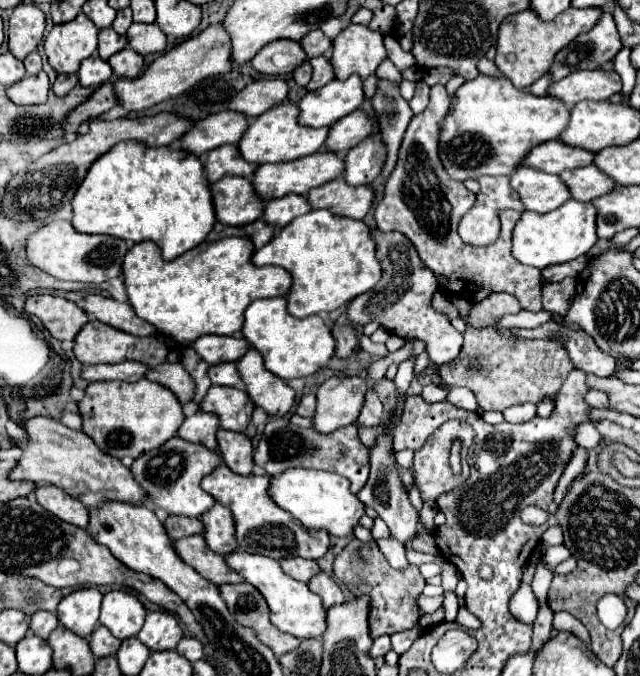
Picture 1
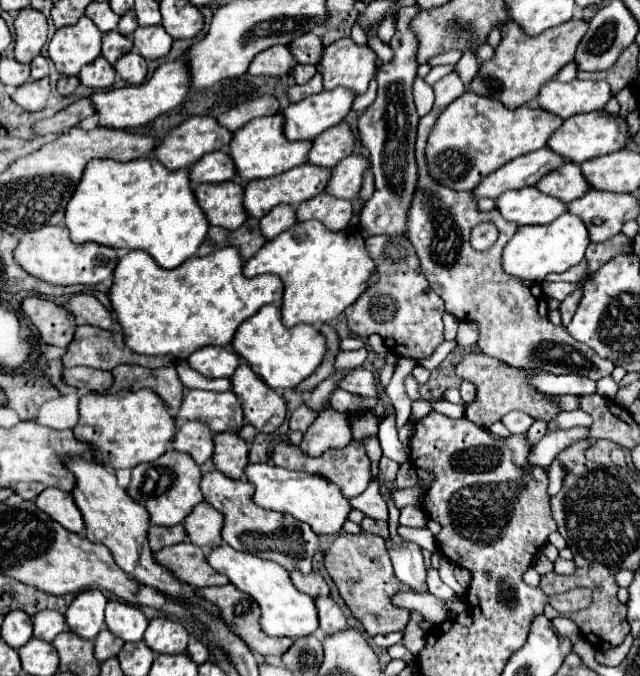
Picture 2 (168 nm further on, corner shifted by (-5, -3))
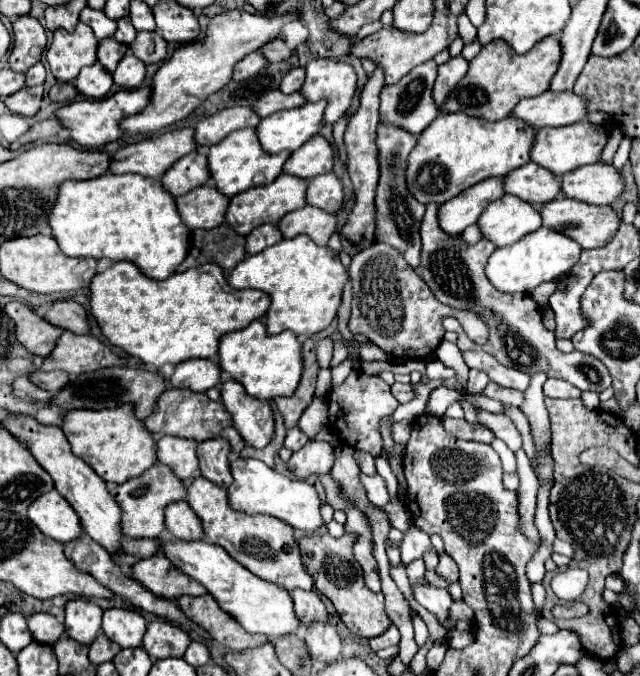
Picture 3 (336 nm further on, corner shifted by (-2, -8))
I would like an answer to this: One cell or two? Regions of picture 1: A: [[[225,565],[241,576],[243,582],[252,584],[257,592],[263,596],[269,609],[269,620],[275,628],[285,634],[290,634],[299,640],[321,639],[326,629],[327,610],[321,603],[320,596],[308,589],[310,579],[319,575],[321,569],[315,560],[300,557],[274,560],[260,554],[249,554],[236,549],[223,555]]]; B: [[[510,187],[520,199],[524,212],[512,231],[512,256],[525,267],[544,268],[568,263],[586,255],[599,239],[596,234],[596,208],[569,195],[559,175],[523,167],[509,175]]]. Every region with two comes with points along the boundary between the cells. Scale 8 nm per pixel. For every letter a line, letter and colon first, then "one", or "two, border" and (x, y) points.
A: two, border (279, 560), (280, 567), (286, 573), (298, 581), (307, 584)
B: two, border (571, 197), (558, 207), (542, 214), (535, 211), (525, 211)

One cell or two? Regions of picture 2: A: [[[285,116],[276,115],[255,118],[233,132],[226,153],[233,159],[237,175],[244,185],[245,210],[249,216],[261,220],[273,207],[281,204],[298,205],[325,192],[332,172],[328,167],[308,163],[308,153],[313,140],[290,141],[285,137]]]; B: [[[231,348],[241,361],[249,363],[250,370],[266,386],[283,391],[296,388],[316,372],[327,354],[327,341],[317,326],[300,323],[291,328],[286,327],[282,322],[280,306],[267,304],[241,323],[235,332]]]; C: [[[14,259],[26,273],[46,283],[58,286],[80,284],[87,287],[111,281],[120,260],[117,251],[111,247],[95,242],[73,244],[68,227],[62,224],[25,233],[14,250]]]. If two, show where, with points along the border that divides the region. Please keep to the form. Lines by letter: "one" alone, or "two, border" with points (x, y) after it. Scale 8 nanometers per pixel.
A: two, border (307, 162), (293, 166), (271, 177), (253, 178), (245, 186)
B: one
C: one

